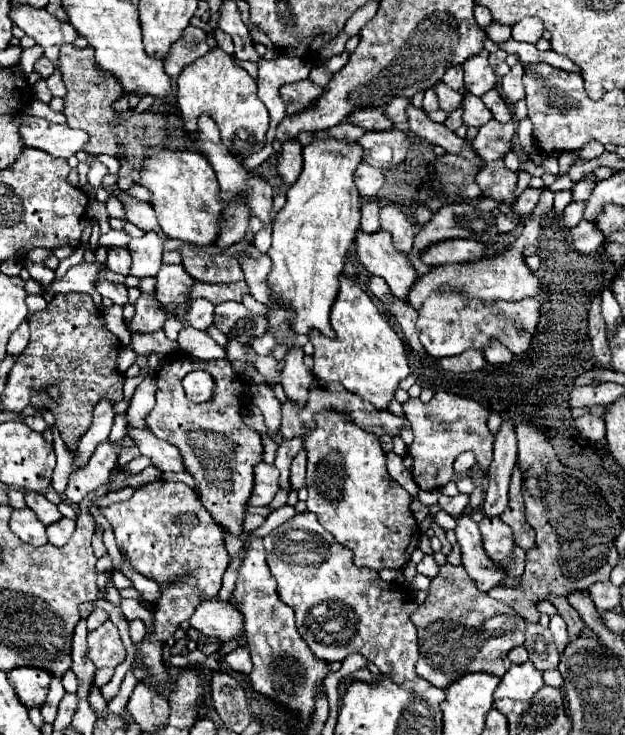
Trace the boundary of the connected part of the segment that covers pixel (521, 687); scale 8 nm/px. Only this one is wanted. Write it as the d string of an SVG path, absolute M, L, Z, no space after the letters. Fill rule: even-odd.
M529 660L519 666L511 666L501 684L495 690L495 698L511 698L511 700L531 700L535 692L543 686L543 672L535 670Z

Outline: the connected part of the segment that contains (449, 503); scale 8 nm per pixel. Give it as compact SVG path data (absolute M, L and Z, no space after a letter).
M443 494L439 496L439 506L441 506L447 514L461 514L461 512L465 510L467 502L469 502L469 494L457 494L457 496L453 496L453 498L443 496Z

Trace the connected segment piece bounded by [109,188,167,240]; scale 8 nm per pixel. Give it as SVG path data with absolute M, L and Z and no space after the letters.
M109 188L109 194L115 196L115 198L123 204L123 208L125 208L125 220L127 220L127 222L135 224L137 228L141 228L141 230L145 230L145 232L153 230L153 232L157 232L163 240L167 240L167 236L161 232L161 228L159 228L159 224L157 224L157 218L155 218L155 212L153 212L151 204L141 202L141 200L135 200L133 196L125 194L121 188L113 188L113 190Z

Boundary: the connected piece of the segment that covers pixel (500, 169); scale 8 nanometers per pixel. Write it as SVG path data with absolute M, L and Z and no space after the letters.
M503 158L501 160L493 160L493 162L485 162L477 174L477 184L483 188L485 196L493 198L499 202L499 212L509 214L511 210L511 202L515 200L513 190L517 186L517 174L511 172L505 164Z

